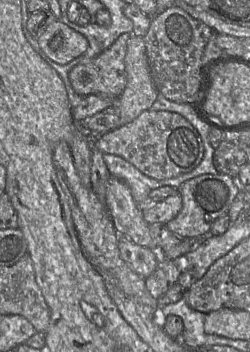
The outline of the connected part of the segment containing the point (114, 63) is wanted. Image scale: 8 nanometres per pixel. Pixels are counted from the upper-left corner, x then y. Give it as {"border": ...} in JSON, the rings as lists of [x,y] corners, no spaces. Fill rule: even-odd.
{"border":[[[132,33],[120,35],[105,51],[69,72],[73,90],[80,96],[99,95],[117,99],[126,86],[125,55]]]}

